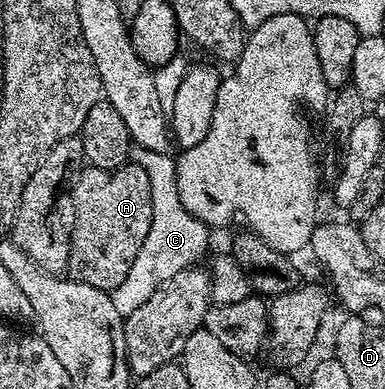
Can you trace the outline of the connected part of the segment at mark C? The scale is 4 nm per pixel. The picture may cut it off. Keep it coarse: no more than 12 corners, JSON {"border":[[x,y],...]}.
{"border":[[160,204],[150,234],[112,293],[134,314],[156,288],[193,267],[210,229]]}

